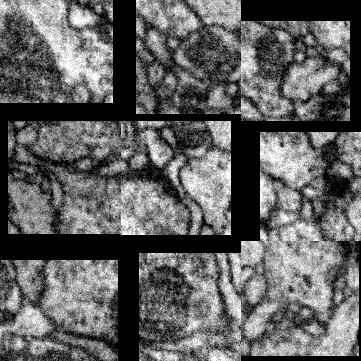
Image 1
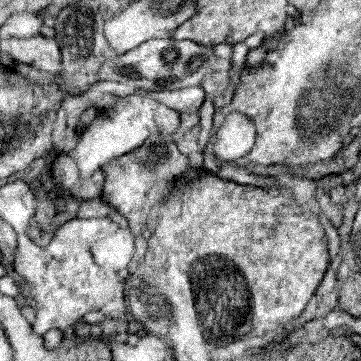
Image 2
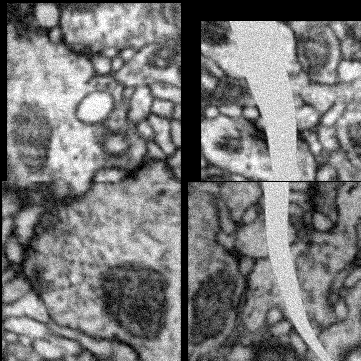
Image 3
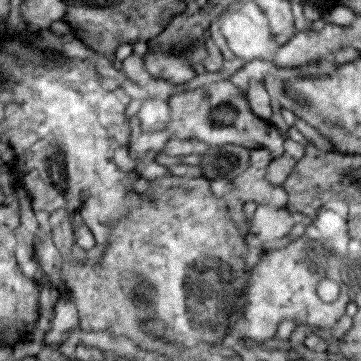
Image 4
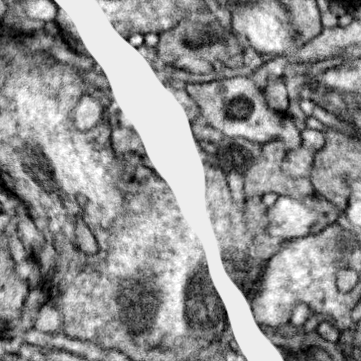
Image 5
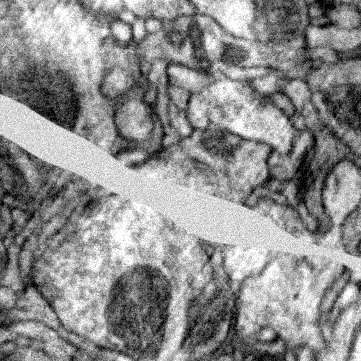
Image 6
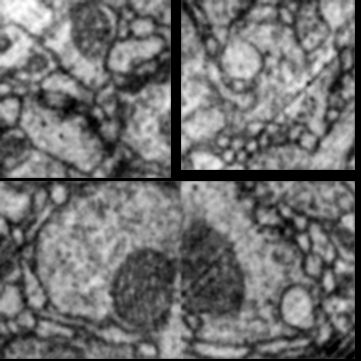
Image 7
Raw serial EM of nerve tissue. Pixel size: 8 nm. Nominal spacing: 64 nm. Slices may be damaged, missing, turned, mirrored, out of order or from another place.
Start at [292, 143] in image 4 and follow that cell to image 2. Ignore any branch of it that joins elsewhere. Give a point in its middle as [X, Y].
[64, 173]

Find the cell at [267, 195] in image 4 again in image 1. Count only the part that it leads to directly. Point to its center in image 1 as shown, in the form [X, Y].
[217, 182]

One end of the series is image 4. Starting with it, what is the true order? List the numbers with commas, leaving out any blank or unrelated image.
4, 5, 3, 6, 2, 7, 1

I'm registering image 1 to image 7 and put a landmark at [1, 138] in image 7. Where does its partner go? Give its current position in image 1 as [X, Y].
[181, 135]

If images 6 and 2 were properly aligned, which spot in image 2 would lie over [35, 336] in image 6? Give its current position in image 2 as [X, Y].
[327, 328]

